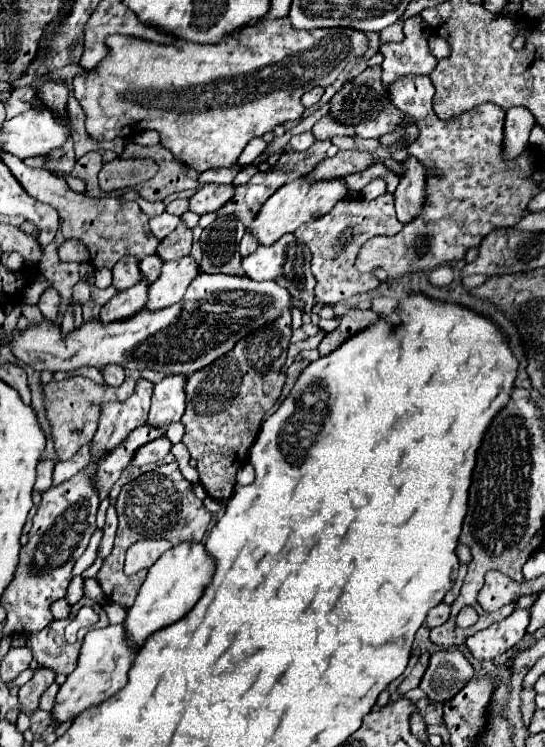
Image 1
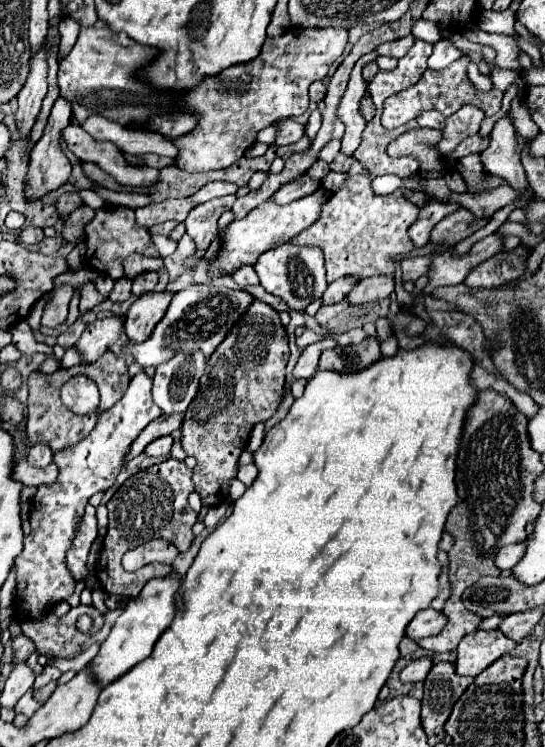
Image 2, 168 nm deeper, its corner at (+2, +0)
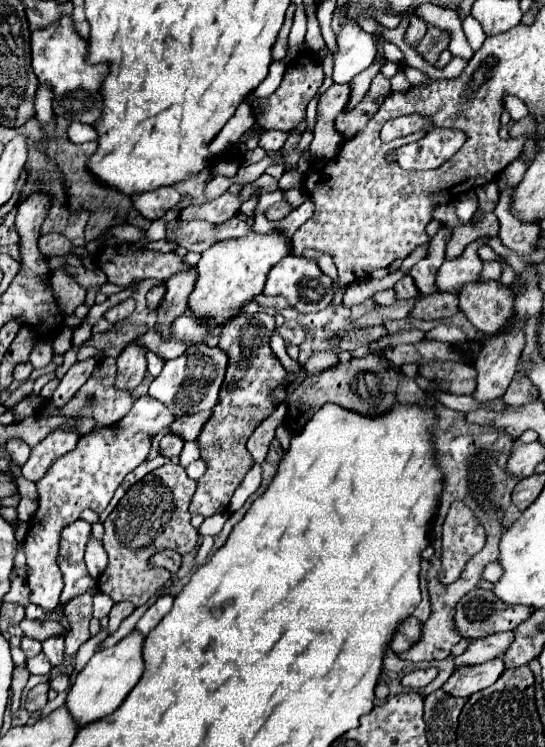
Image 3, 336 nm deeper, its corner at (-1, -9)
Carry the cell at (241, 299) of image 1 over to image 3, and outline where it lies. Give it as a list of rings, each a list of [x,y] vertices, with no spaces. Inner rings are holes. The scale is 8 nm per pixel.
[[[182,314],[174,322],[174,332],[172,338],[182,338],[182,340],[192,340],[194,344],[200,344],[206,340],[206,336],[212,334],[212,328],[206,328],[198,320],[190,318],[188,314]]]

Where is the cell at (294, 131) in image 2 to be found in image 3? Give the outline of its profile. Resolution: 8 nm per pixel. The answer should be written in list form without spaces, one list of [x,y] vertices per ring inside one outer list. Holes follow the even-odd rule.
[[[266,130],[262,136],[260,136],[260,142],[258,146],[264,148],[266,152],[276,152],[284,146],[288,134],[286,132],[280,132],[280,130]]]

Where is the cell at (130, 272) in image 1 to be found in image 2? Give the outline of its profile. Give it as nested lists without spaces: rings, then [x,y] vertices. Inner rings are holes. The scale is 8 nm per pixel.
[[[125,275],[121,279],[115,279],[115,287],[113,287],[109,299],[123,303],[123,301],[129,299],[129,295],[131,295],[131,281],[125,279]]]

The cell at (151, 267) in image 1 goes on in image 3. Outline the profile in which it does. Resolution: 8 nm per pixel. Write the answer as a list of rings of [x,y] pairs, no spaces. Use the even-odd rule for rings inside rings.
[[[158,284],[158,286],[154,286],[154,288],[148,292],[148,296],[146,296],[148,308],[150,308],[150,310],[156,310],[156,308],[160,306],[160,302],[162,302],[164,294],[166,294],[166,286],[164,286],[164,284]]]

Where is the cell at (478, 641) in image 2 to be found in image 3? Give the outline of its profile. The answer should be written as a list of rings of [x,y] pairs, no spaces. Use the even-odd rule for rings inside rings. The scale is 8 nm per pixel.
[[[500,658],[488,660],[480,666],[462,666],[448,678],[448,682],[442,686],[442,690],[448,696],[468,698],[474,692],[492,686],[502,672],[504,672],[504,664],[500,662]]]

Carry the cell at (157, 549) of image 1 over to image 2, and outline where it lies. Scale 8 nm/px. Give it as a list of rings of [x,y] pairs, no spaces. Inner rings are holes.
[[[151,539],[151,541],[147,541],[147,543],[139,545],[137,549],[131,549],[123,555],[123,569],[137,571],[139,567],[143,567],[147,563],[155,563],[155,561],[171,565],[177,555],[179,555],[179,551],[171,543],[167,543],[163,539]]]

